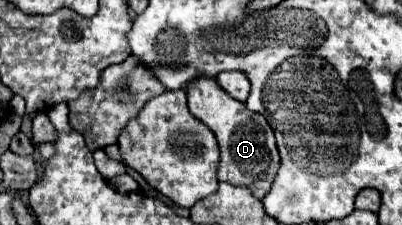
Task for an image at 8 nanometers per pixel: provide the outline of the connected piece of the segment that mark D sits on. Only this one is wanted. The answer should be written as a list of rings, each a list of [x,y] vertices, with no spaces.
[[[197,77],[187,83],[187,105],[189,111],[201,119],[217,137],[221,147],[221,161],[219,161],[219,181],[227,181],[231,185],[249,187],[257,199],[263,199],[271,183],[277,175],[279,167],[279,153],[273,137],[273,129],[269,127],[267,119],[259,113],[251,113],[245,103],[235,101],[229,97],[221,85],[217,85],[215,77]]]

